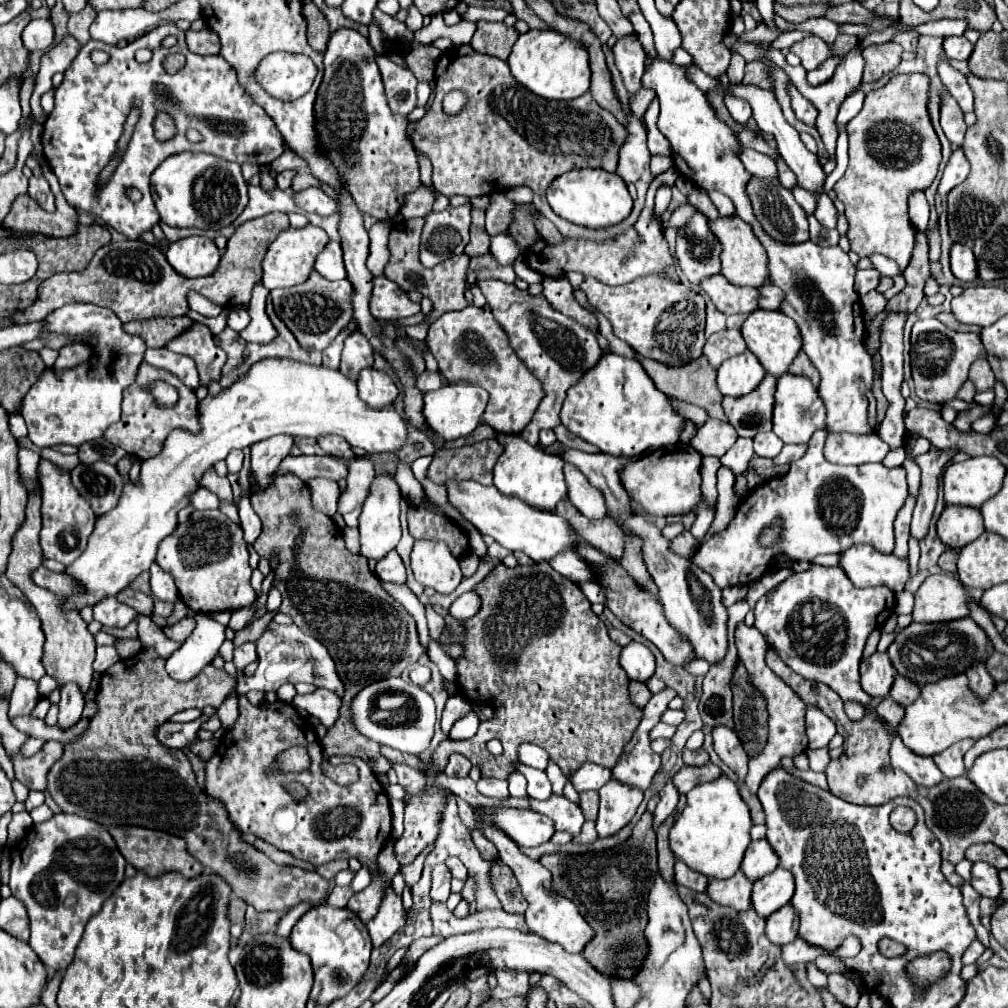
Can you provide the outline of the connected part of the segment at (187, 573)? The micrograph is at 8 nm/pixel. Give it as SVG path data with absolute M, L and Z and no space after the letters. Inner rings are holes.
M194 510L188 522L178 524L158 546L156 562L172 574L180 600L200 614L238 610L254 602L254 588L250 586L248 546L242 528L230 522L220 510Z

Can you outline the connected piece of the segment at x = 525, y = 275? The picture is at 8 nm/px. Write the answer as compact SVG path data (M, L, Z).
M520 255L513 264L513 269L518 278L524 280L528 284L542 282L543 277L538 272L532 270L527 266L524 255Z

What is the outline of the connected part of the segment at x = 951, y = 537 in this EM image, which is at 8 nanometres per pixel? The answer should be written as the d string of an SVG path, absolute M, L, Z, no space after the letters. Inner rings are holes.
M946 506L936 524L938 536L946 546L956 550L976 540L984 532L984 520L980 510L970 506Z

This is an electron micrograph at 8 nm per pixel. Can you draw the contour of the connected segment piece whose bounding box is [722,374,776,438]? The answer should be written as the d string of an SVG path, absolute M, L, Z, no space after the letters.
M766 376L760 388L748 396L724 396L722 406L728 422L736 428L738 436L754 438L758 432L772 430L772 404L774 404L776 378Z

